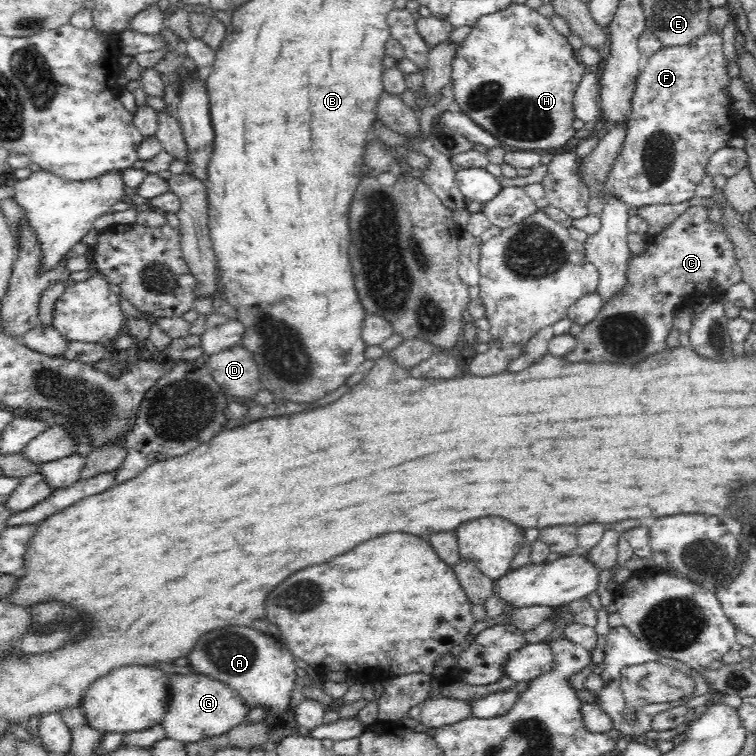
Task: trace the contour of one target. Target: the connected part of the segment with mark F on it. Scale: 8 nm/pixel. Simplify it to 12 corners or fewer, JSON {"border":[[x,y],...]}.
{"border":[[722,31],[663,47],[636,80],[601,186],[690,200],[748,119]]}

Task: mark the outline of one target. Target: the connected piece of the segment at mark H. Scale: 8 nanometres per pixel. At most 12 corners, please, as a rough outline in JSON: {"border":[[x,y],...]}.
{"border":[[526,3],[458,46],[458,110],[508,151],[573,139],[587,67]]}

